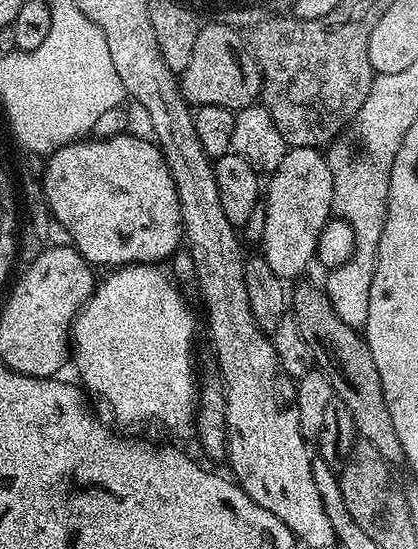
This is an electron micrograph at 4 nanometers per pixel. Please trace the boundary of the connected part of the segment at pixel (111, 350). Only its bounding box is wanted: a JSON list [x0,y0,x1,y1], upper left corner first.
[70,264,198,436]

